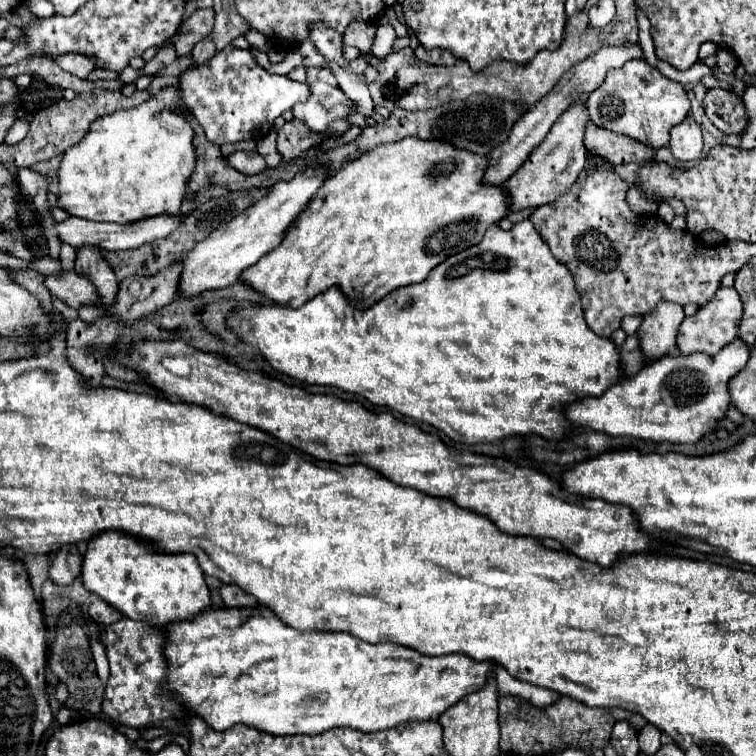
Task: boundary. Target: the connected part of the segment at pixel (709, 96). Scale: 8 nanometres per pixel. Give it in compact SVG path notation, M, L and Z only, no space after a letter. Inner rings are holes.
M720 87L708 89L704 99L704 111L708 119L722 131L722 133L742 133L746 129L746 115L742 101Z

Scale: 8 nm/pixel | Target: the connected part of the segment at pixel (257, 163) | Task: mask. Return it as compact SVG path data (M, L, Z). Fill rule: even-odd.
M236 151L228 157L228 163L240 171L240 173L248 173L248 175L258 175L262 171L266 171L266 161L262 159L260 153L256 151Z

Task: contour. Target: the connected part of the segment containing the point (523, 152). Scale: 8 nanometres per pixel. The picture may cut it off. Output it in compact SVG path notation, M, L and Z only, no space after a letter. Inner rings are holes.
M638 43L630 45L606 45L606 49L598 49L598 53L594 53L594 57L586 57L584 61L576 63L574 69L568 69L562 77L562 81L558 81L558 85L546 93L546 97L542 97L542 101L538 101L534 107L530 107L516 123L514 129L510 131L510 137L500 143L498 147L492 149L490 153L490 165L484 173L484 183L488 185L500 185L504 183L510 175L516 173L516 169L520 169L520 165L526 161L526 157L542 143L542 139L546 137L546 133L550 131L550 127L554 125L554 121L568 109L568 105L572 101L584 101L588 99L588 95L604 81L606 71L614 69L614 67L622 67L626 61L630 59L640 59L642 57L642 47Z

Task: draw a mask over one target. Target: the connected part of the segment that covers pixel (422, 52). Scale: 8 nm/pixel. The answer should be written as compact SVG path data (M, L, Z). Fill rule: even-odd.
M418 45L416 47L416 51L414 51L414 55L416 55L416 59L422 59L422 61L426 61L426 63L432 63L432 65L454 65L458 59L450 53L450 51L446 51L446 49L424 49L422 45Z

